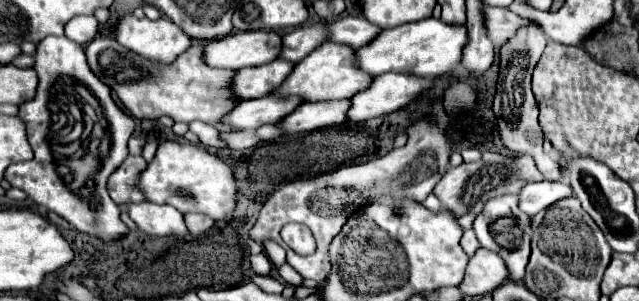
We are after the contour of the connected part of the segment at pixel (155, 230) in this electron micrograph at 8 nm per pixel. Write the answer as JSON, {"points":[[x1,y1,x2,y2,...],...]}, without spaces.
{"points":[[152,202,128,204,128,214,136,222,136,226,152,236,186,236,188,228,184,224,184,216,176,212,176,208,160,206]]}

